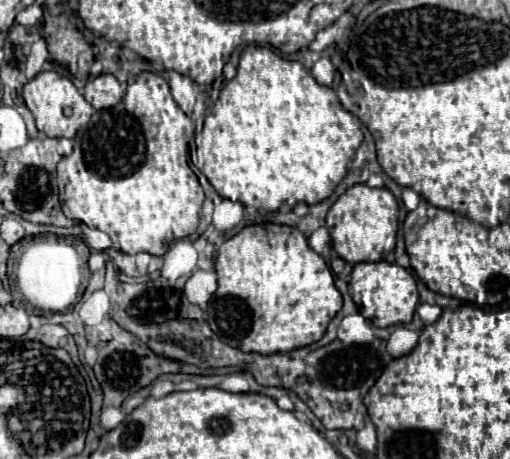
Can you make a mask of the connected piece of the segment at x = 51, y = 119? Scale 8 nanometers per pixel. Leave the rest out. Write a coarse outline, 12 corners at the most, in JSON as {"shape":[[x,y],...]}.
{"shape":[[57,72],[23,86],[37,130],[75,138],[93,106]]}

